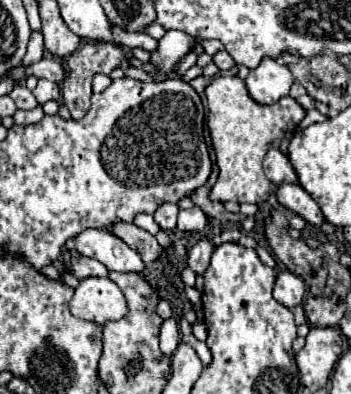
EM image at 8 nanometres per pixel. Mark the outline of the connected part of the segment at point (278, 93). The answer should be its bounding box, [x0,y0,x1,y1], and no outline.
[245,59,293,105]

